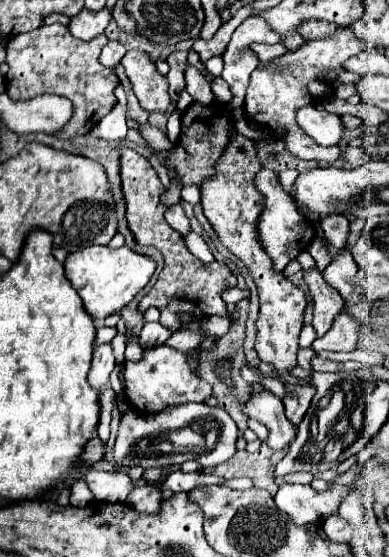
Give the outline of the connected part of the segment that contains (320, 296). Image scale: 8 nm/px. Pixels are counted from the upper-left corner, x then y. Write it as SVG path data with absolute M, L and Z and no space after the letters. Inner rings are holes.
M316 266L308 272L304 272L304 282L306 282L306 286L310 290L310 296L312 296L312 302L314 302L312 326L316 328L318 336L322 336L330 330L334 316L338 316L344 310L344 300L322 278L322 272Z

